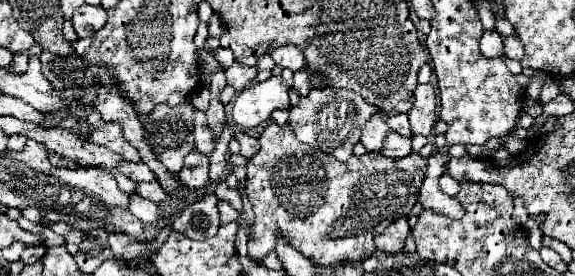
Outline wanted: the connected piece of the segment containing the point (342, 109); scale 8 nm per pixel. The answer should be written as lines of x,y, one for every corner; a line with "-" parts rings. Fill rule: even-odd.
318,88
310,90
306,96
300,98
296,106
290,108
290,124
294,126
294,134
298,140
304,144
310,144
312,148
318,148
326,154
332,154
338,160
348,160
352,154
352,148
360,142
360,134
364,124
370,120
370,116
382,116
382,120
390,126
390,130
402,134
402,136
412,136
408,116
398,114
390,116
376,108
374,104
368,104
360,94
352,90
334,90
334,88

